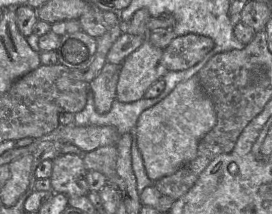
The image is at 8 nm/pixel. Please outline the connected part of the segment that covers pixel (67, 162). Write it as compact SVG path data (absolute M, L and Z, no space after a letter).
M59 155L52 162L53 169L49 179L54 193L64 194L68 198L88 194L86 180L88 170L84 165L82 155Z

